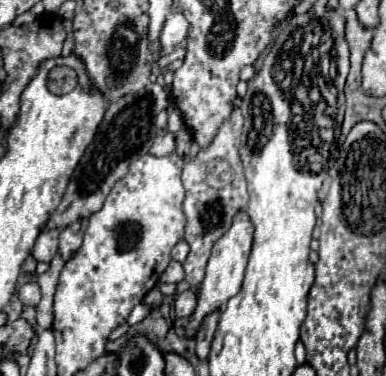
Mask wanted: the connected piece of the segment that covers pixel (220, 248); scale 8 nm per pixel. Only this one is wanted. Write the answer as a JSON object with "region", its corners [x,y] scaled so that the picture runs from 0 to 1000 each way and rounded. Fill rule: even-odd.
{"region":[[[624,556],[604,577],[604,593],[598,593],[593,614],[552,652],[547,689],[536,699],[536,731],[531,731],[531,742],[521,753],[510,811],[500,830],[500,859],[484,870],[484,891],[490,896],[500,896],[510,886],[510,875],[516,875],[531,838],[557,824],[570,824],[573,811],[583,811],[604,785],[619,779],[624,753],[630,753],[630,726],[635,726],[635,705],[640,705],[640,684],[645,684],[650,652],[655,652],[655,593],[650,593],[640,561]]]}

